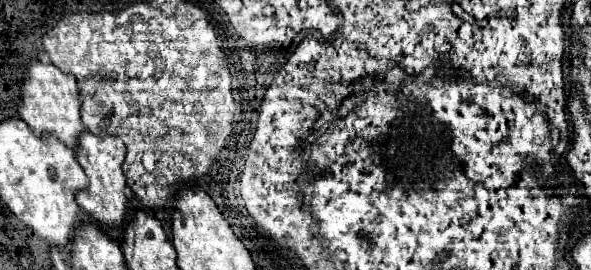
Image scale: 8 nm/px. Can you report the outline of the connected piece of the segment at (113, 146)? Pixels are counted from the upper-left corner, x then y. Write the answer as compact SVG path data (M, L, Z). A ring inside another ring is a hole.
M84 132L80 136L80 150L78 150L78 164L84 168L90 188L78 192L76 200L78 206L96 222L110 226L110 228L120 228L126 222L128 216L128 196L126 196L126 178L122 174L122 162L124 162L124 144L118 138L96 138L90 132Z

